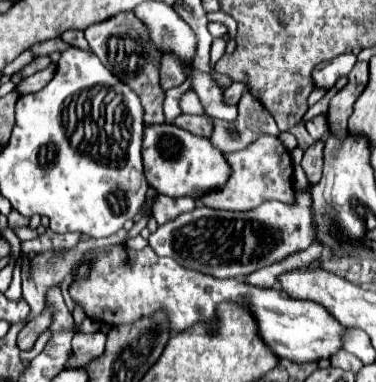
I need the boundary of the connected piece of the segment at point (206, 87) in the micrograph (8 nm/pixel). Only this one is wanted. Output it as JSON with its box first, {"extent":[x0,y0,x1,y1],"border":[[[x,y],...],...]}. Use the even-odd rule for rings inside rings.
{"extent":[193,73,237,123],"border":[[[195,73],[193,83],[195,83],[195,93],[199,95],[203,109],[209,117],[225,119],[229,123],[235,121],[237,107],[223,103],[223,89],[207,73]]]}

